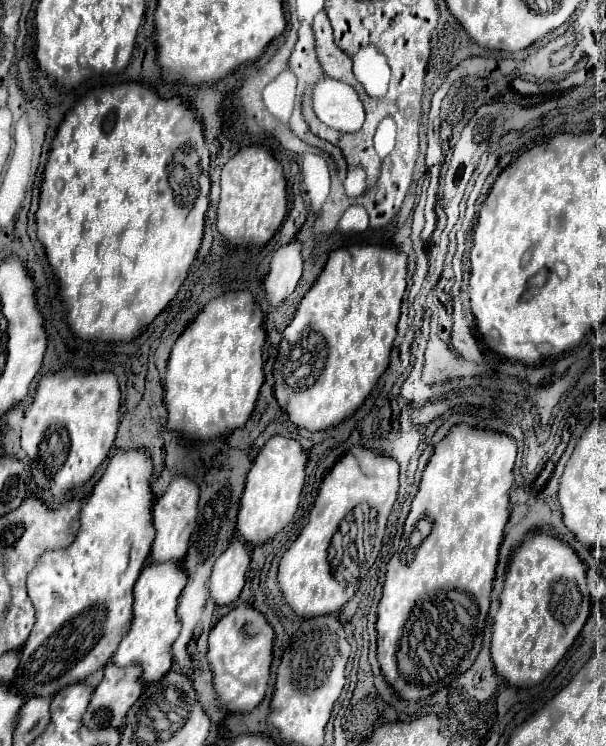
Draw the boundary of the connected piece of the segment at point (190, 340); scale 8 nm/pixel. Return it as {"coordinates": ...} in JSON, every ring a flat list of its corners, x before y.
{"coordinates":[[250,291,224,293,212,299,172,347,166,367,166,379,164,379,168,431,176,431,182,437,194,441,210,441,224,433,232,433,238,427,244,427,254,411,258,391,264,383,264,373,262,373,264,339,266,333,262,327,262,311,256,307]]}

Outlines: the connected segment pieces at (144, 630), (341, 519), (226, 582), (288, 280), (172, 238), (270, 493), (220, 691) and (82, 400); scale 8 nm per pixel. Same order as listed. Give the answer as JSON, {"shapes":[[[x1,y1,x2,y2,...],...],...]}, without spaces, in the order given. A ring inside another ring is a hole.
{"shapes":[[[168,561,162,565,146,565,134,585,134,605,132,605,132,619,130,629,118,643,114,653,114,665,140,665,144,683,158,681,166,675,172,667,170,645,180,633,180,623,176,617,178,597,182,593,182,585,186,585,186,577,182,577,182,565]],[[352,447,324,477,322,485,328,487,320,489,308,525,282,555,278,565,282,595,292,611,304,619,340,611,376,561,388,515,398,495,398,463,370,449],[334,497,350,497,350,505,346,499]],[[234,539,230,547,214,563,210,575,208,587,216,605,230,605,232,601,238,599,246,581,248,565,250,565,250,547,244,541]],[[292,241,280,247,270,263,270,273,264,279,264,291,272,307,278,307,290,297,302,277,300,243]],[[121,83,93,89,93,92,91,90,81,97,67,113,52,141,52,151,48,155,48,163,44,169,40,207,36,211,36,227,38,227,38,239,46,249,48,263,52,265,52,271,60,281,60,289,62,289,60,297,66,307,66,323,76,337,84,341,106,341,106,343,132,341,176,297,202,245,204,217,210,205,208,169,210,169,210,157,208,157,208,147,204,143,202,123,196,119,192,109,188,109,178,99,160,99,150,87,144,87,140,83]],[[276,435,266,441,248,471,246,487,240,499,236,529,244,537,244,541,252,545,262,545,294,519,304,485,304,467,306,453,294,439]],[[238,605,216,623,208,639,208,661,214,675,212,687,216,691,218,707,232,713,248,713,264,699,270,679,272,639,272,627,252,605]],[[74,369,58,371,40,379,32,405,26,409,22,425,22,449,32,461,32,477,40,489,48,489,56,501,74,487,82,487,96,473,100,463,108,457,118,423,120,423,120,387,118,379,110,371,80,373]]]}

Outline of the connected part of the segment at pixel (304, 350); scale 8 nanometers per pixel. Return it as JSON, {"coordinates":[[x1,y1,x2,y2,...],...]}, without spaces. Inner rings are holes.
{"coordinates":[[352,245,346,249,336,249,330,255,324,271,320,273,320,277,316,279,312,289,300,301,296,317,284,329,282,341,280,341,280,351,278,351,278,357,274,363,274,397,276,397,278,405,286,411,286,415,290,417,292,423,296,423,298,427,308,429,308,431,324,431,324,429,340,425,344,419,348,419,364,403,364,399,372,393,374,385,378,383,380,375,386,371,386,367,390,363,390,349,392,349,392,343,394,343,396,333,398,333,396,325,398,325,402,297,404,297,404,289,406,289,406,265,408,265,406,253,402,253,398,249,390,249,390,247,380,247,380,245]]}

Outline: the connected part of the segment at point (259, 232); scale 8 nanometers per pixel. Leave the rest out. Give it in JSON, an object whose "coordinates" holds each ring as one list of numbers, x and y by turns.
{"coordinates":[[264,147,240,149,222,169,222,195,216,227,228,245,266,245,280,229,286,211,286,181,280,163]]}

